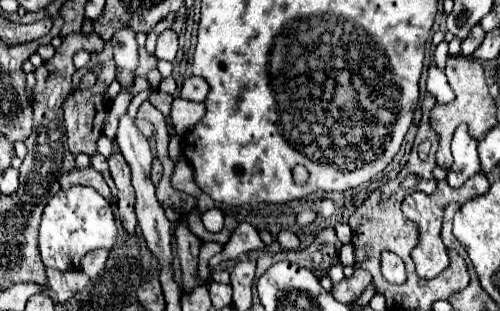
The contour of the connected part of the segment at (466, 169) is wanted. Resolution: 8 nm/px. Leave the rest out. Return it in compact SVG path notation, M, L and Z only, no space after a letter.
M458 126L452 138L452 156L454 156L454 166L448 172L446 180L452 188L460 188L470 176L480 172L480 160L476 152L478 142L468 134L468 128Z

